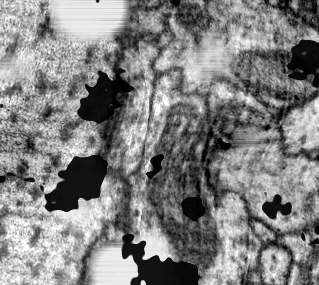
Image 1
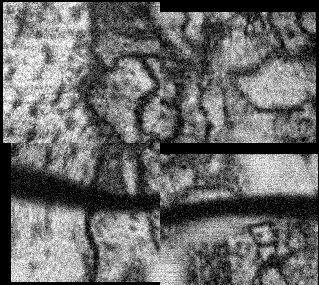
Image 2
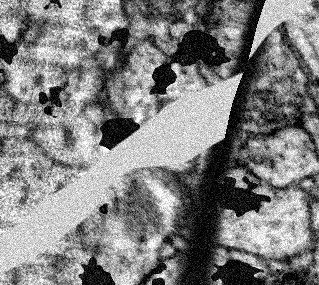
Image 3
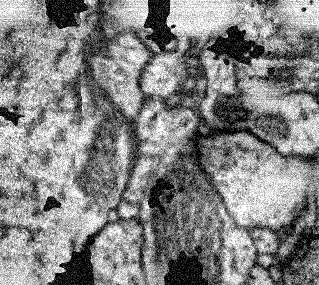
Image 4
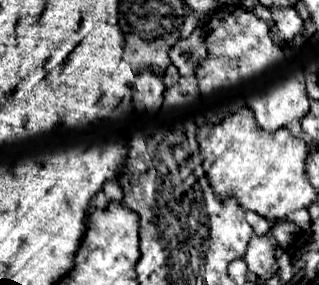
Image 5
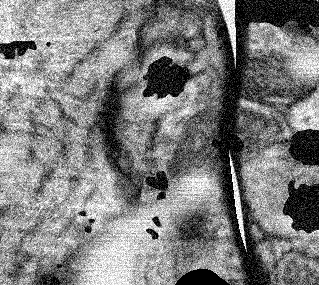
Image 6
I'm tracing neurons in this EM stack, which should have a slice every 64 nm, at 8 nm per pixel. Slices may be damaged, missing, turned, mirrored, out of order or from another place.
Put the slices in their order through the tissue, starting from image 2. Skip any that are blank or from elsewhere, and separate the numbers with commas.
2, 4, 3, 5, 1, 6

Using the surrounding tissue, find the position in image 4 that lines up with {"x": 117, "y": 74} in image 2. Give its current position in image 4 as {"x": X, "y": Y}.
{"x": 111, "y": 43}

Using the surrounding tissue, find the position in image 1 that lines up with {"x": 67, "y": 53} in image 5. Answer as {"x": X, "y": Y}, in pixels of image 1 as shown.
{"x": 54, "y": 32}

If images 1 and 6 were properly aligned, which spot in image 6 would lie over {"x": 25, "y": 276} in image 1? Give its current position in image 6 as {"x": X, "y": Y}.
{"x": 3, "y": 283}

